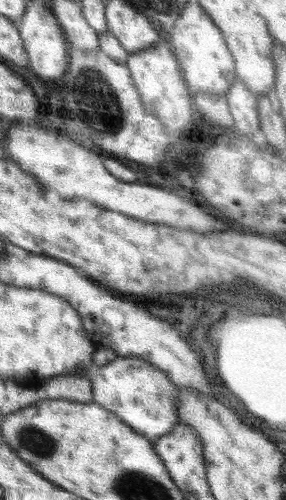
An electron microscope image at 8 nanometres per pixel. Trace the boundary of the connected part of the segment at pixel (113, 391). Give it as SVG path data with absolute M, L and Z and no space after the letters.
M134 355L118 356L114 361L98 367L89 379L92 401L116 414L122 422L146 439L154 441L178 424L178 386L148 360Z

